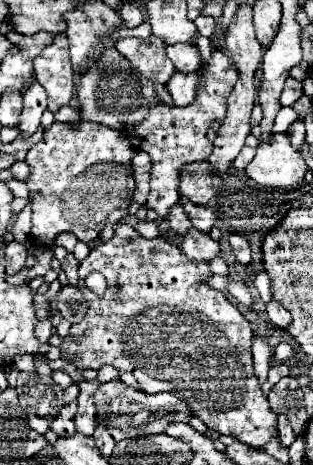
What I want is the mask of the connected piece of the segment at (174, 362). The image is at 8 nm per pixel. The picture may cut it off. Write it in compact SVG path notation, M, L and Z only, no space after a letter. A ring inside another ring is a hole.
M119 222L115 224L115 232L113 232L113 238L101 246L95 246L91 248L89 256L79 262L79 290L85 294L87 298L87 304L89 304L89 310L87 310L87 316L79 322L79 324L73 324L69 334L63 338L63 344L59 346L61 354L65 360L69 362L75 362L77 368L85 370L85 368L95 368L99 370L103 364L111 364L115 366L119 372L131 372L135 376L135 380L139 382L139 386L147 392L147 394L159 394L159 392L171 392L175 394L181 402L185 402L189 406L189 412L199 416L207 428L215 430L217 434L227 434L227 436L233 436L237 438L239 442L247 444L247 446L253 446L253 448L263 448L271 438L277 438L277 414L271 410L267 398L263 396L261 392L261 386L253 374L253 358L251 358L251 340L253 340L253 330L251 330L251 324L245 320L245 316L225 298L223 292L219 290L213 290L211 286L199 282L203 280L207 274L209 274L209 264L207 262L193 262L189 260L185 254L181 254L181 250L169 242L165 242L163 238L153 238L153 240L147 240L143 236L139 236L129 224L125 222ZM91 272L101 272L105 278L107 278L107 292L103 298L99 298L97 294L93 294L87 286L85 286L85 278L87 274Z

